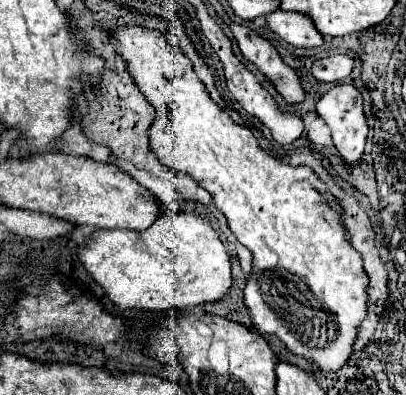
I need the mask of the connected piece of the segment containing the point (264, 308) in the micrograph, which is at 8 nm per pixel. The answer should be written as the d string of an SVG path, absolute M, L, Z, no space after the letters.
M138 26L120 28L114 34L116 52L128 64L128 74L156 110L154 124L148 130L150 148L162 164L190 174L212 194L214 204L226 216L232 234L254 256L252 276L244 288L244 304L252 326L260 334L276 334L290 352L316 362L324 372L342 368L352 354L356 330L366 316L368 276L362 268L360 254L350 246L348 232L340 224L340 212L312 188L318 176L308 166L282 164L260 150L252 132L232 122L232 118L210 100L204 84L192 70L192 62L170 46L164 34Z

